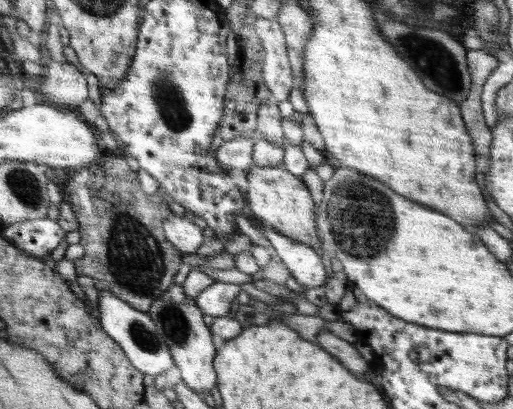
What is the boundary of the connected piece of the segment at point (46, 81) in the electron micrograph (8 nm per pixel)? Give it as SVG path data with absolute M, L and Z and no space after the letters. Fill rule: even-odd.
M52 59L44 69L40 82L40 94L44 102L50 102L64 110L78 111L79 106L89 99L84 71L66 62Z

